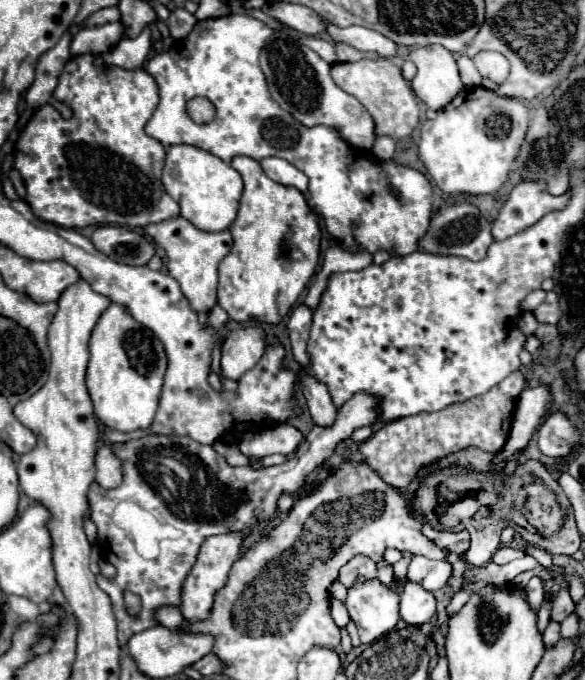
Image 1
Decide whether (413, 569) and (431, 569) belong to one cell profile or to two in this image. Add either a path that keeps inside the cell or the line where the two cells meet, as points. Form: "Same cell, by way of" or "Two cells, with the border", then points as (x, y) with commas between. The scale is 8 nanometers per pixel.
Same cell, by way of (422, 569)

